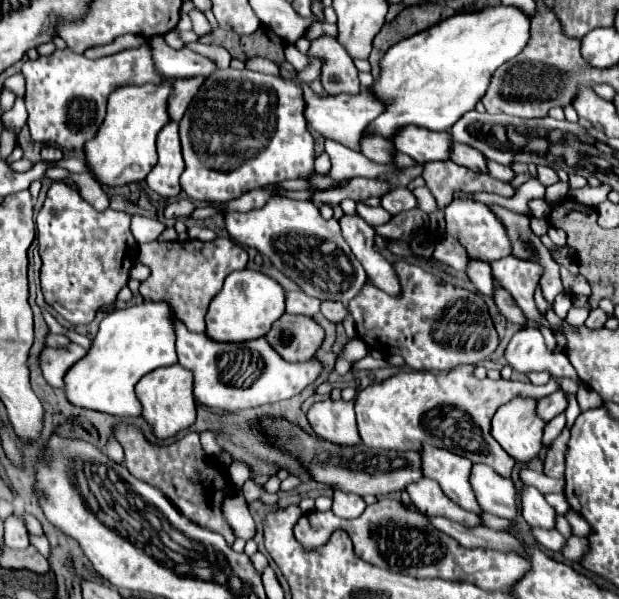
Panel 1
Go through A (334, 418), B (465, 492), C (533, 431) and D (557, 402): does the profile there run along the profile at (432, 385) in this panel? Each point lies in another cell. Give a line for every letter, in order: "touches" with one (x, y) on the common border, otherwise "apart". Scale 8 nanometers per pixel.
A: touches (356, 422)
B: touches (446, 449)
C: touches (491, 425)
D: touches (548, 394)

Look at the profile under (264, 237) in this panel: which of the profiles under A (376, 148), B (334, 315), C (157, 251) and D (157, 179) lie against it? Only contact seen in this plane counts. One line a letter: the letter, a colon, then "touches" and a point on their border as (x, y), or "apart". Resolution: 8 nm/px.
A: apart
B: touches (336, 301)
C: touches (239, 243)
D: apart

